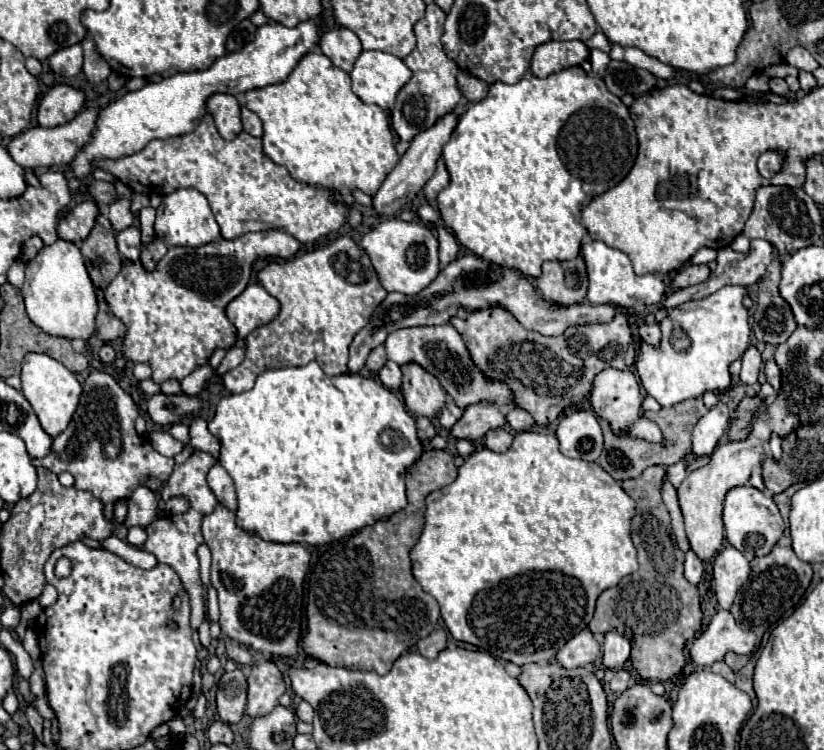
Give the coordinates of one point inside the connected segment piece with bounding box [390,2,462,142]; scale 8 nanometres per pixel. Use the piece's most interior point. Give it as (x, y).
(432, 91)

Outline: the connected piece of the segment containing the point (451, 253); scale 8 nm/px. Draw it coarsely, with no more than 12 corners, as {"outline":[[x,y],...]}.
{"outline":[[438,228],[440,264],[456,260],[458,242],[446,228]]}

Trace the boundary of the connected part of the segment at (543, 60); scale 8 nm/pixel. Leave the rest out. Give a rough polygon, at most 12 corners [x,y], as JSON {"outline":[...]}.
{"outline":[[550,40],[536,48],[530,70],[546,76],[582,64],[580,40]]}

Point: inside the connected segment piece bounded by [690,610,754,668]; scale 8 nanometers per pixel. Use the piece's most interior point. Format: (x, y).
(722, 634)

